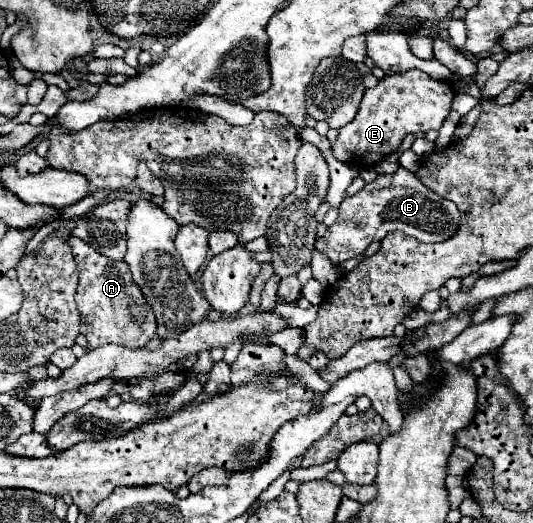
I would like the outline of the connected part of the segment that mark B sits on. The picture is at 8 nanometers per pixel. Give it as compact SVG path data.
M400 166L394 174L378 174L378 178L368 182L358 194L344 198L338 210L338 222L334 222L326 234L316 240L316 250L328 256L334 266L340 266L350 258L362 256L372 242L382 240L390 232L400 230L420 242L432 242L432 236L440 236L436 242L442 242L446 236L454 236L458 226L458 206L422 186L414 172Z

